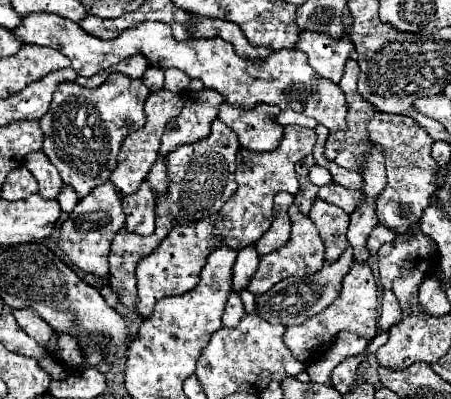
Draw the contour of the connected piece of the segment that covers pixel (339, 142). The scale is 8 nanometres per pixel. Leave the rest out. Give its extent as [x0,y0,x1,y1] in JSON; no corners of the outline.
[325,59,377,171]

